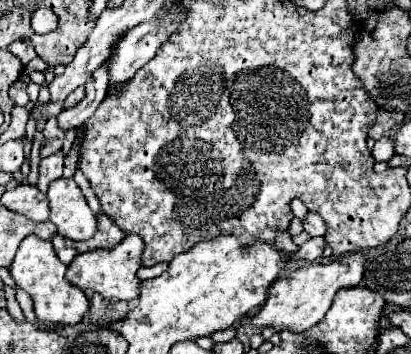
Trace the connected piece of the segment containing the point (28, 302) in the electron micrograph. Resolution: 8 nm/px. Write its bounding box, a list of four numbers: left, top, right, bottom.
[16,287,37,324]

